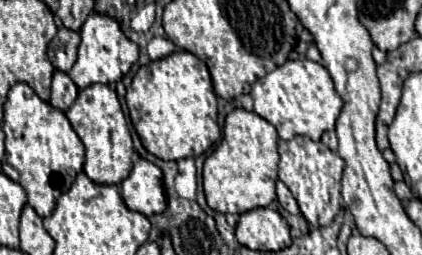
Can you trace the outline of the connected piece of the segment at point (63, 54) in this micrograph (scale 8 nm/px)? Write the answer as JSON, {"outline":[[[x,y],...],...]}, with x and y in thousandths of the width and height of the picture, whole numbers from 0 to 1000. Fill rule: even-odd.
{"outline":[[[140,110],[140,125],[130,133],[130,149],[121,157],[116,188],[111,188],[111,220],[126,243],[130,275],[145,282],[164,282],[173,243],[182,235],[182,180],[187,180],[192,149],[182,125],[159,118],[159,110]]]}

